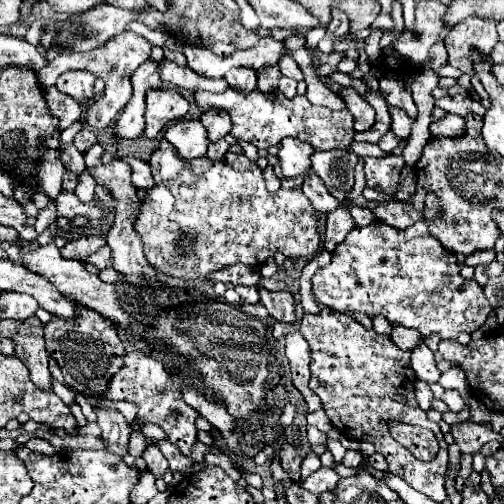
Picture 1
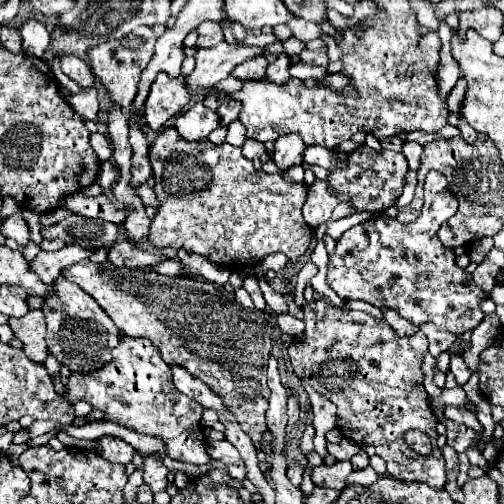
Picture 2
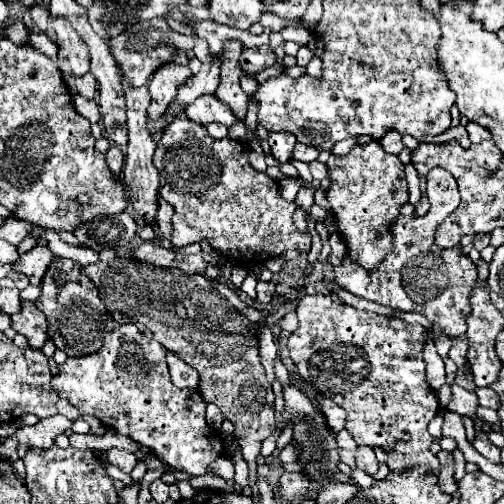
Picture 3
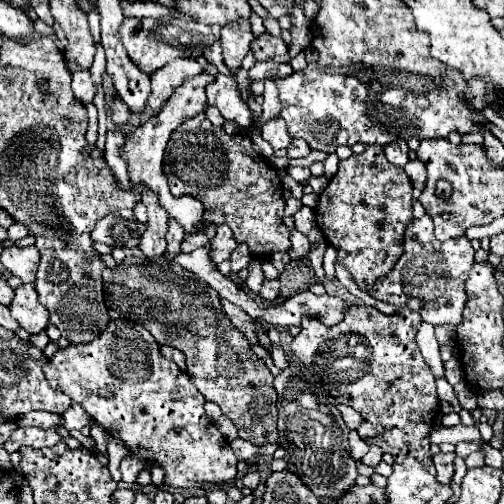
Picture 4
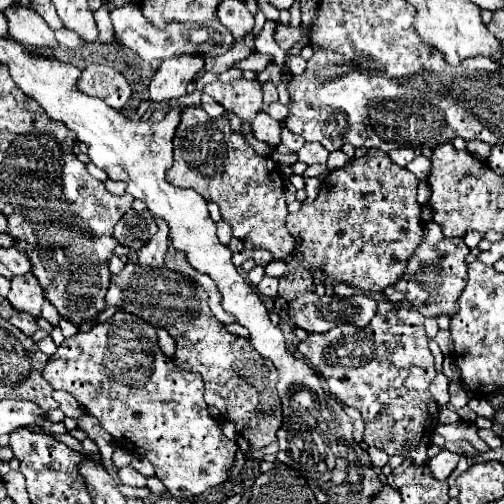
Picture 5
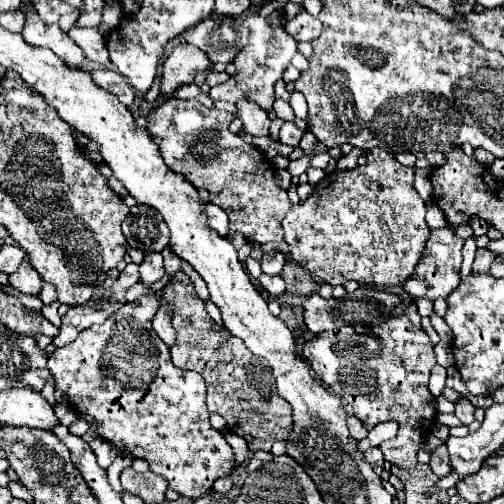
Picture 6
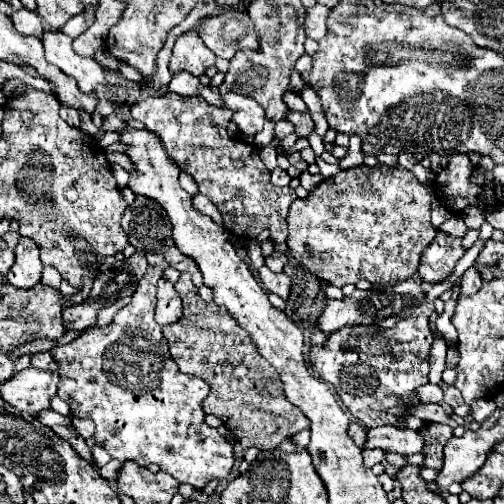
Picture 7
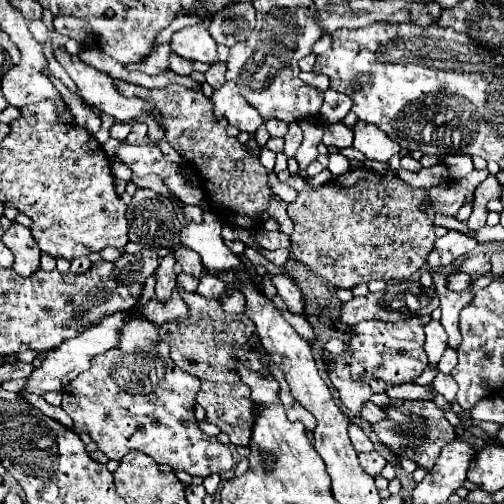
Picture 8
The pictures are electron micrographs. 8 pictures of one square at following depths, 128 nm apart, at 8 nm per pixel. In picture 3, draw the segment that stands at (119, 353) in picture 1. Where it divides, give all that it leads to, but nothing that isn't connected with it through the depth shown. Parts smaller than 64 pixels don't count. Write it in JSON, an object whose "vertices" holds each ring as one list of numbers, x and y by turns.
{"vertices":[[60,256,54,258,42,278,40,290,42,292,36,300,36,306,46,314,48,336,56,342,56,346,68,356,98,352,104,336,116,326,116,320,104,308,96,284,82,272,82,264]]}

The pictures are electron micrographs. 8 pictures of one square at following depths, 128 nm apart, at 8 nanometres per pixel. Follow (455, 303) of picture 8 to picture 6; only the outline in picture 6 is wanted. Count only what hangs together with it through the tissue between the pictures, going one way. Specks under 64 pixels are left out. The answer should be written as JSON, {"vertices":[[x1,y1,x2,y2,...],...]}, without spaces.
{"vertices":[[478,248,478,250,476,250,476,260,474,260,474,264,472,264,472,272,474,272,474,274,478,274,478,272,488,272,492,262,494,262,494,254,490,254,486,248]]}

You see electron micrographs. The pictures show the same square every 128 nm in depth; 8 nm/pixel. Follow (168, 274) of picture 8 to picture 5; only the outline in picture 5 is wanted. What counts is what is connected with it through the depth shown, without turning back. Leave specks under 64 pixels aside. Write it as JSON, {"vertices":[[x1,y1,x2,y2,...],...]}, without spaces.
{"vertices":[[162,326,158,328,158,344,160,344,160,350,164,354,168,354,170,358,174,356,174,352,176,352,176,340]]}

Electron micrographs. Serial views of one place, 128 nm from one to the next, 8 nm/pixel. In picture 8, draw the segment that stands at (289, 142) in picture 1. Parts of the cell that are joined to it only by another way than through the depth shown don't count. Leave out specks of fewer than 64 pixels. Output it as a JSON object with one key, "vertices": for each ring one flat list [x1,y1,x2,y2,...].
{"vertices":[[226,82,222,88,218,88,212,94,212,102,214,102,214,116,226,118,228,124,240,130,256,132,256,128,264,122,262,116,240,96,234,82]]}

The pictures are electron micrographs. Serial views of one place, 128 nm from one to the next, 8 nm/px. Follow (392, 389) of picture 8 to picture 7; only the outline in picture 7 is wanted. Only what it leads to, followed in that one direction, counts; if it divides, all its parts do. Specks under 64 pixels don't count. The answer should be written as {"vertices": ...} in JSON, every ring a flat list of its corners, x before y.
{"vertices":[[428,382,428,384,420,386,416,390,416,394,418,394,420,402,426,402,426,404,438,404,438,402,442,402,442,390,440,390,438,384,430,384]]}

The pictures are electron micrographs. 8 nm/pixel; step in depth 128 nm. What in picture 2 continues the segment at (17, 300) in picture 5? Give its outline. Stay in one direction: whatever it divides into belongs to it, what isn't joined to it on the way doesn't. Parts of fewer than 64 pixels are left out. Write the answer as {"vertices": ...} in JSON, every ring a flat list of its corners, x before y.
{"vertices":[[30,310,28,316,8,320,14,336,22,340,24,352,34,362,44,362,48,356,46,346,46,322,42,310]]}

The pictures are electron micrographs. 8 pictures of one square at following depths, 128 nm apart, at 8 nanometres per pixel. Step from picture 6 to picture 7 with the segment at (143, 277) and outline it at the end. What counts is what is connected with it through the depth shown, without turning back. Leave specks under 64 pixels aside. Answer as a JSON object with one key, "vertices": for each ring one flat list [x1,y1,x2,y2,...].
{"vertices":[[148,266,148,272,136,286,130,304,118,310,108,326,92,326,70,344,60,346,52,352,54,360,60,366,60,372,64,372,58,396,70,406,70,418,90,418,96,424,94,438,98,446,102,446,112,458,120,462,134,460,140,466,148,466,154,462,160,466,162,472,168,472,180,484,192,484,196,486,196,490,202,490,214,478,228,478,234,464,232,444,226,442,226,438,220,436,216,428,210,428,204,422,202,400,208,396,210,386,202,378,182,374,178,370,168,352,162,330,154,320,156,282,160,278,162,270,156,266]]}

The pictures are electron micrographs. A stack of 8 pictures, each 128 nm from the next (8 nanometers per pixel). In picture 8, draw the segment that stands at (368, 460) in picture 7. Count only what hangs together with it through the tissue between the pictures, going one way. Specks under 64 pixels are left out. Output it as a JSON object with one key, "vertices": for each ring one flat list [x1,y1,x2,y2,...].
{"vertices":[[368,452,368,454,360,454,360,464,370,476,378,476,388,462,378,452]]}

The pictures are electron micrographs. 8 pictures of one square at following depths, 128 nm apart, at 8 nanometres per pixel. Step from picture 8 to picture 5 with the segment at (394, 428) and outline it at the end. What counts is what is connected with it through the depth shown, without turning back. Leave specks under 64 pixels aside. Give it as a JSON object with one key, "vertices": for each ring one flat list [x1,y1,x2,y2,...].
{"vertices":[[442,450,438,456,428,460,428,466,430,466,434,478,446,480,452,474,452,470,458,466,458,460,460,460,458,454,454,454,450,450]]}

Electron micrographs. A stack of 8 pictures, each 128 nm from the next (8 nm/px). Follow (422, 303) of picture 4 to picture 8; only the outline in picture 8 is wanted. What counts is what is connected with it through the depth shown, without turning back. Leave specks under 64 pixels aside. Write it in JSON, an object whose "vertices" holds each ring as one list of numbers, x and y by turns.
{"vertices":[[448,230,442,238,436,240,436,244,434,244,432,252,428,254,426,262,432,268,454,264,456,260,470,254,476,248,476,244,478,242,472,234,464,234,464,232,458,232,458,230]]}

